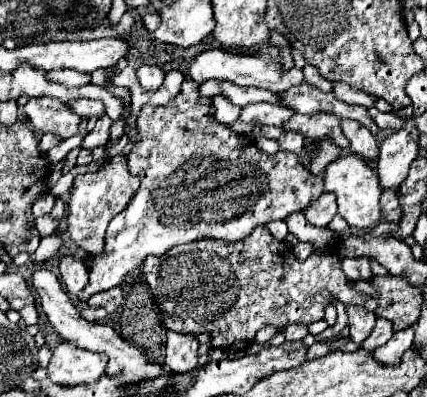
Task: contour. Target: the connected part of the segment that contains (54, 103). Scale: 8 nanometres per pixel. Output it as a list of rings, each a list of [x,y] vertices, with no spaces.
[[[54,97],[30,99],[24,107],[24,113],[26,113],[30,125],[34,127],[34,131],[54,133],[64,139],[78,133],[80,115],[70,111],[64,103],[60,103]]]

